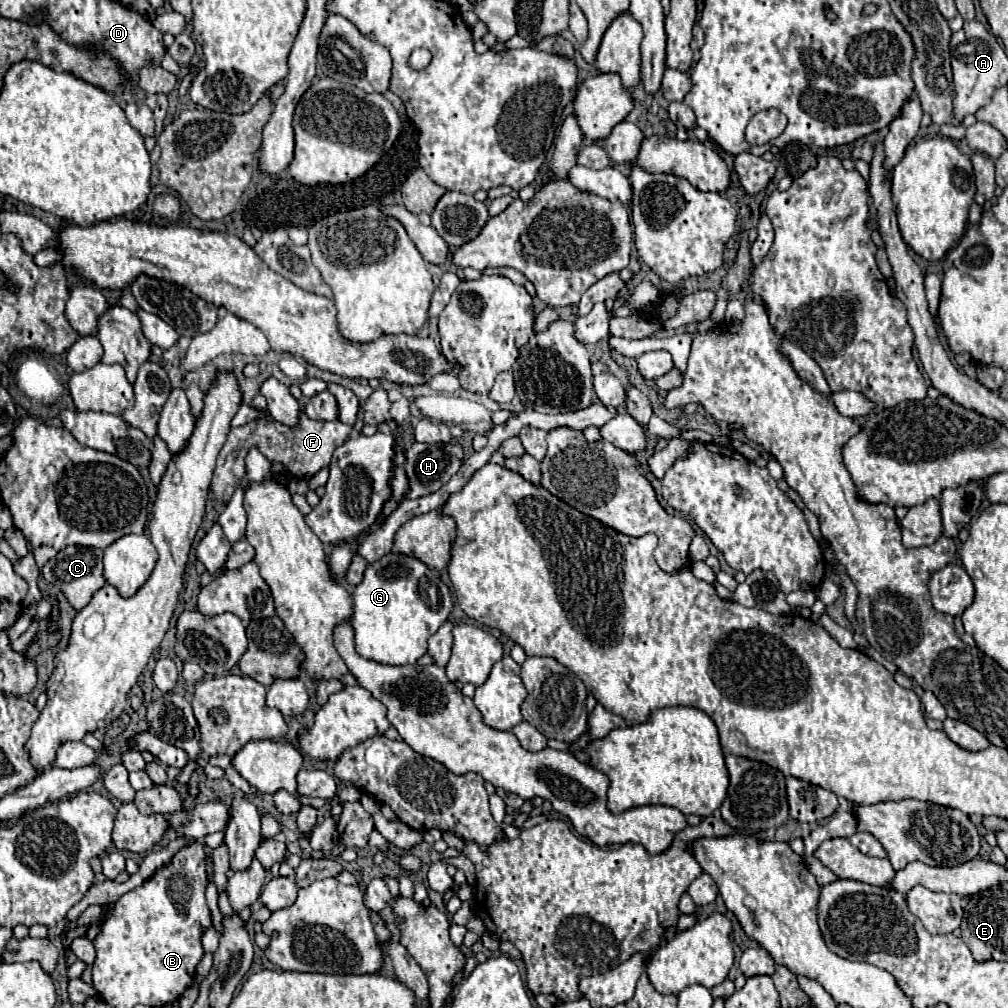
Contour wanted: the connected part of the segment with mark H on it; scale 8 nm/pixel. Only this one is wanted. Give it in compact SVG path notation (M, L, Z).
M450 441L446 445L412 443L406 451L406 475L410 481L408 497L416 499L438 491L462 465L462 445Z

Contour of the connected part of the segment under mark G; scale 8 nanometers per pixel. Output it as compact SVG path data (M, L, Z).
M388 553L368 565L364 581L354 589L354 629L356 651L366 659L386 661L382 647L392 647L394 665L412 665L428 649L428 639L444 625L452 611L450 589L442 583L440 573L428 569L414 557Z

